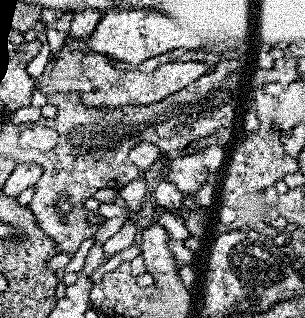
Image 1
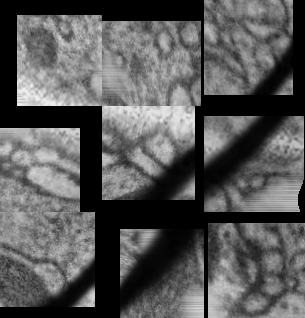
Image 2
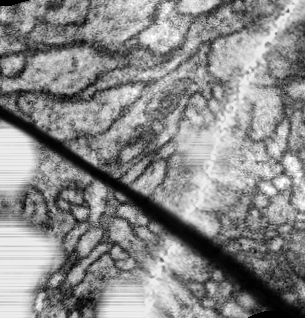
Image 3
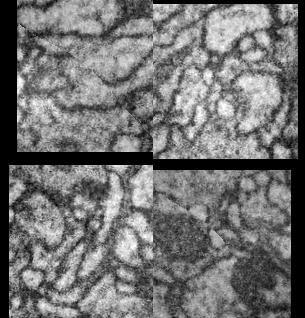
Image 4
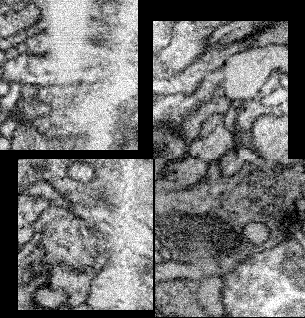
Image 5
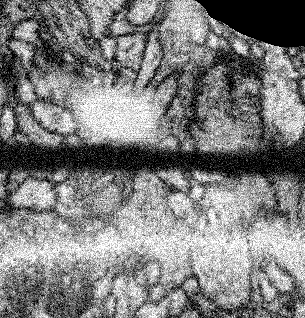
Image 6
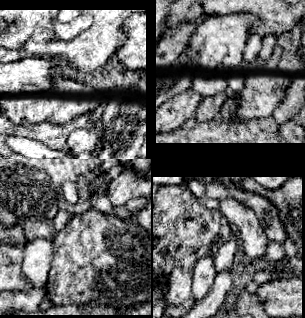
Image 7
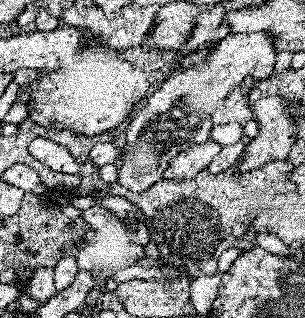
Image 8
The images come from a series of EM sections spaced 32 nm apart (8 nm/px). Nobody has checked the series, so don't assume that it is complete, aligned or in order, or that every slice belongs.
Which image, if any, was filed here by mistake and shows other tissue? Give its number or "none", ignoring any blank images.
2

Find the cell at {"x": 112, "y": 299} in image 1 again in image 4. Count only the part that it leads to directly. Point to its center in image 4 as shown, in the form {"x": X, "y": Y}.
{"x": 103, "y": 304}

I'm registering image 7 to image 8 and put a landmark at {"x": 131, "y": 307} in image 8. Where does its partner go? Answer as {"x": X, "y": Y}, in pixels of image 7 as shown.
{"x": 270, "y": 309}

